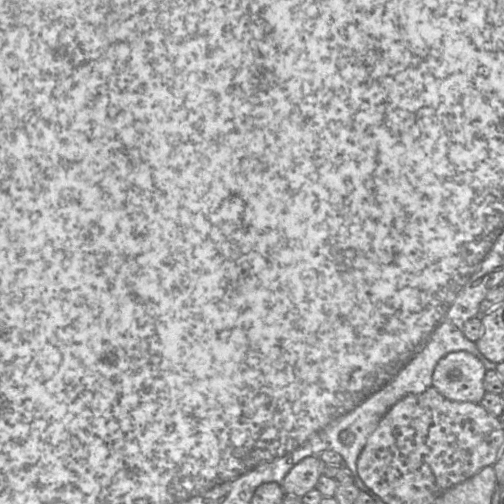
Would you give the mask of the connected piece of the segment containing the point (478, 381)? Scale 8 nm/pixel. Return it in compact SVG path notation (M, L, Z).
M467 351L450 352L442 357L433 372L432 386L455 402L480 403L486 391L483 362Z

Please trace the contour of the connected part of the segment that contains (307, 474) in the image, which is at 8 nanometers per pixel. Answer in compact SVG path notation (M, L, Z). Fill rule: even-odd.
M309 456L294 465L280 483L285 495L295 495L301 499L309 491L316 489L321 475L320 462L318 456Z

